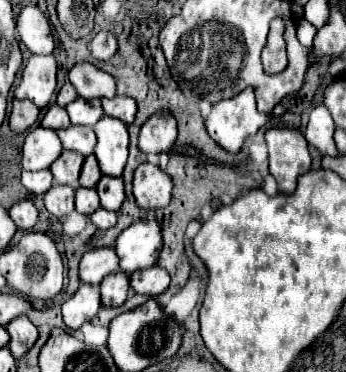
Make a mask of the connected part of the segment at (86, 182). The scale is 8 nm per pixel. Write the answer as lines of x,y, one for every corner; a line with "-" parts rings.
94,154
86,156
82,172
80,172
80,186
84,188
94,188
94,184
98,184
98,180
102,178
102,172
98,168
98,160
94,160

